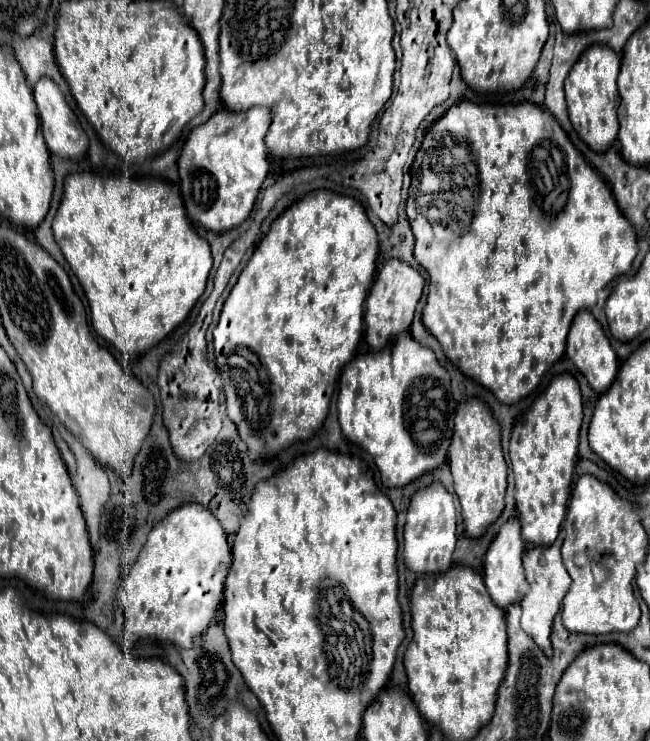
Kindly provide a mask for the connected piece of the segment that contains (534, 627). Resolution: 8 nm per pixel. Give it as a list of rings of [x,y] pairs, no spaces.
[[[562,536],[556,538],[554,544],[550,546],[534,546],[524,554],[524,570],[526,570],[526,580],[528,580],[528,592],[524,600],[520,602],[522,606],[522,630],[534,638],[534,642],[550,654],[550,630],[552,630],[552,620],[560,610],[560,602],[564,594],[568,592],[572,580],[562,564],[560,558],[560,548],[562,548]]]

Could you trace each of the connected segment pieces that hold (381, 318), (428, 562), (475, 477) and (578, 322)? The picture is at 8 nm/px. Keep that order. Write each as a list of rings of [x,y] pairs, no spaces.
[[[390,260],[382,266],[378,272],[368,298],[366,298],[366,312],[364,312],[364,324],[366,324],[366,342],[370,348],[384,348],[392,338],[396,338],[402,332],[408,332],[416,304],[422,296],[424,278],[412,270],[402,260]]]
[[[432,482],[420,488],[410,498],[408,518],[404,528],[404,560],[412,572],[436,574],[446,572],[452,562],[452,552],[456,546],[456,508],[452,494],[440,482]]]
[[[468,398],[454,414],[454,434],[448,450],[448,466],[452,470],[454,488],[462,506],[462,518],[468,536],[480,536],[504,508],[508,468],[500,446],[500,426],[492,410],[480,398]]]
[[[580,310],[574,316],[574,322],[570,324],[570,334],[568,334],[568,342],[566,342],[566,356],[574,362],[574,366],[586,376],[588,384],[596,390],[596,392],[604,392],[610,388],[610,382],[614,380],[616,372],[618,372],[618,356],[612,350],[602,326],[596,322],[596,318],[588,312],[588,310]]]

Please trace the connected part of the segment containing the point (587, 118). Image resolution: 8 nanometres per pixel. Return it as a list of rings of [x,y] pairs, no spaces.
[[[594,44],[578,62],[572,66],[566,78],[566,102],[568,114],[578,136],[596,152],[604,152],[618,136],[618,86],[616,78],[620,72],[620,56],[606,44]]]

